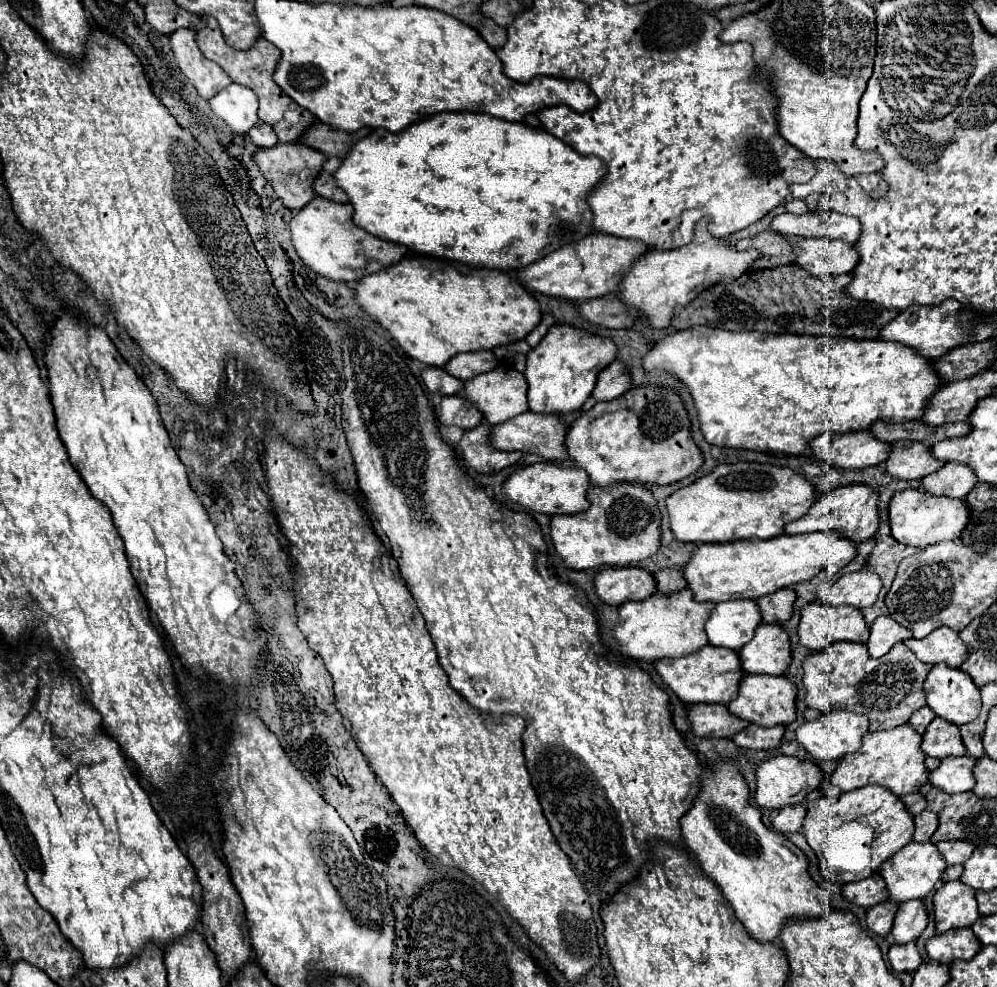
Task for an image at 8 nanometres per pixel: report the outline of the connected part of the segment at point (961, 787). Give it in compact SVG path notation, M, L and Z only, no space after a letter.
M973 755L943 759L939 769L929 773L929 781L933 783L933 787L939 787L949 793L971 791L975 787L975 777L973 777L975 763L977 763L977 757Z

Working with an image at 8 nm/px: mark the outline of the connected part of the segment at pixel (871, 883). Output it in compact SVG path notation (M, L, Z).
M877 873L877 875L869 875L869 879L843 885L843 897L855 905L873 907L887 901L889 893L887 893L883 877Z

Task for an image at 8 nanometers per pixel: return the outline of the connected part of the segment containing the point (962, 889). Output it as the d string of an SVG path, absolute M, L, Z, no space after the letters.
M947 881L933 897L937 933L945 933L957 927L971 927L977 917L975 891L961 881Z

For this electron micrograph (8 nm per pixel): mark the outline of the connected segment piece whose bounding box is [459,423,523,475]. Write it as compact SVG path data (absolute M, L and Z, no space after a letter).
M483 423L475 429L465 431L465 437L461 439L459 447L463 451L463 459L467 463L467 467L475 469L477 473L497 473L503 467L509 467L513 463L517 463L523 453L513 451L513 453L505 453L495 449L489 443L489 435L491 435L491 425Z

